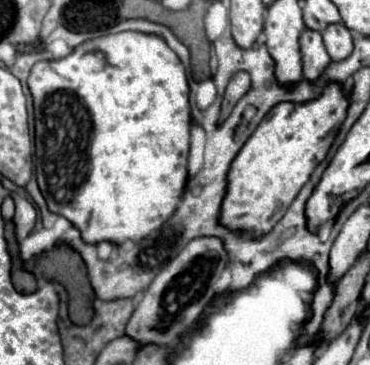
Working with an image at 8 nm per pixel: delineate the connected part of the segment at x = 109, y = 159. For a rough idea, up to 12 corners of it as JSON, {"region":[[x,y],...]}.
{"region":[[122,31],[28,77],[36,177],[86,243],[188,179],[190,87]]}

